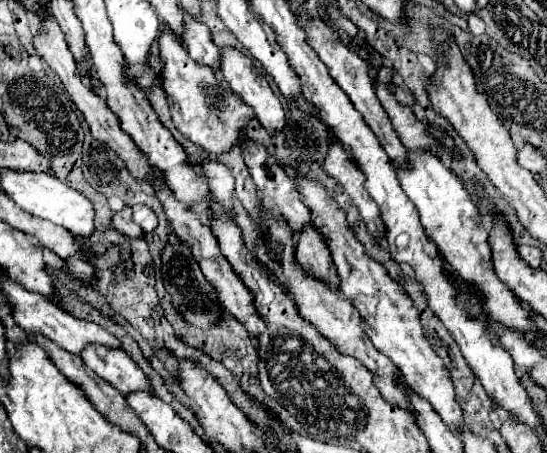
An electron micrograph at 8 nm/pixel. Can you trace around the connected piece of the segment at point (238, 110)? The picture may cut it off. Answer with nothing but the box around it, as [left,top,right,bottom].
[160,26,252,158]

